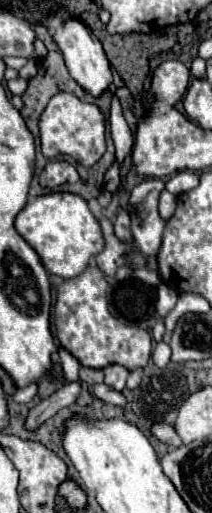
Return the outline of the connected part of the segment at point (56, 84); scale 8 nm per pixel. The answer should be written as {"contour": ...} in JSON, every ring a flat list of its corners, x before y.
{"contour":[[49,52,47,58,41,60,39,64,39,74,35,78,29,80,29,86,23,94,23,110,21,116,27,122,27,128,33,132,33,136,37,138,39,144,39,116,45,110,47,102,51,100,51,96,55,96,57,92,71,92,75,94,79,100,83,102,93,102,97,104,105,114,109,114,109,106,111,106,111,90,105,90,101,96,91,96,87,90,83,90,79,84,75,84,75,80,69,76,63,56,59,52]]}

